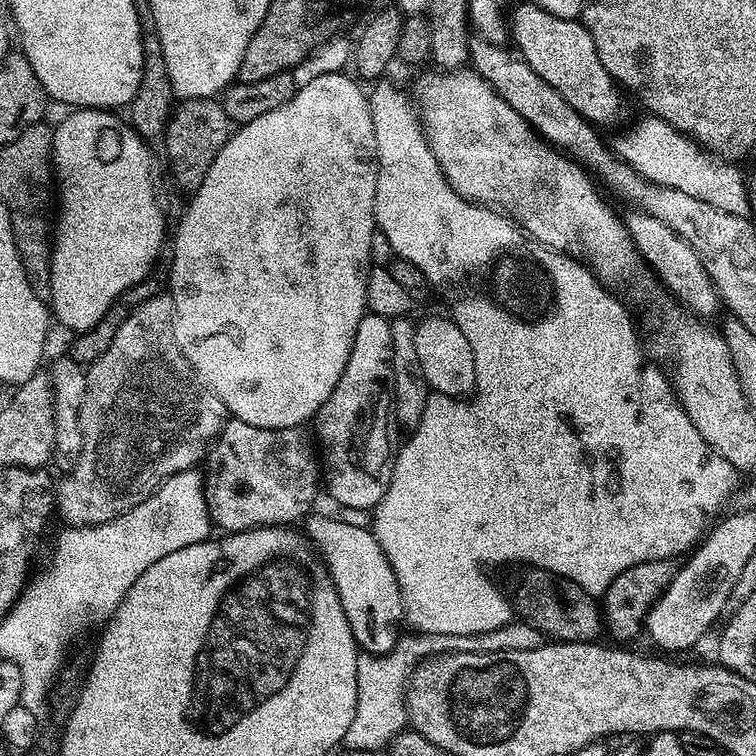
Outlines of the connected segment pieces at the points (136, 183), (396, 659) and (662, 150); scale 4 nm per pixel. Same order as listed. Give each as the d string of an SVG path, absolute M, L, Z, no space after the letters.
M76 108L75 110L69 111L72 112L68 117L65 118L64 121L61 122L60 125L55 125L52 128L52 167L54 169L54 180L58 185L58 212L60 208L60 222L56 222L54 226L54 239L52 241L52 261L50 262L50 294L52 295L52 299L50 301L50 312L54 317L55 323L56 320L61 324L64 328L69 328L72 331L72 334L79 334L81 332L89 332L94 326L98 326L98 322L102 322L102 318L105 314L107 314L112 307L116 305L117 300L120 299L122 294L126 294L126 290L130 290L134 285L142 283L142 281L149 279L153 275L152 267L156 264L156 259L160 256L160 247L165 247L166 244L166 236L164 240L164 216L160 213L160 204L156 201L156 188L152 185L152 156L148 153L149 145L145 142L143 138L138 135L135 128L129 126L127 123L124 124L119 120L117 113L115 111L106 109L106 108Z
M516 620L514 624L508 624L500 628L490 628L486 634L434 634L408 632L401 635L396 644L384 656L375 656L372 653L361 653L357 667L358 681L358 706L354 706L354 718L350 727L346 729L343 747L347 750L366 750L370 754L376 754L379 748L387 749L392 739L409 727L408 708L404 704L404 696L407 692L408 680L412 677L413 670L421 664L422 659L433 655L443 655L445 652L509 652L510 650L528 650L540 647L544 642L544 636L530 623Z
M645 115L637 132L628 132L624 136L624 149L619 149L621 160L627 162L639 176L651 184L664 184L667 188L682 190L690 198L710 202L718 210L726 210L735 216L748 216L748 190L742 186L742 176L737 165L717 158L711 152L700 147L684 132L670 126L659 116Z

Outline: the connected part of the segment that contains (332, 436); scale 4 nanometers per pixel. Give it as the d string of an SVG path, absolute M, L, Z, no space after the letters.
M365 314L364 317L358 322L358 331L354 333L354 342L352 343L352 349L350 350L350 358L346 362L346 370L342 370L342 378L338 378L338 386L334 386L334 394L330 394L330 398L326 398L326 402L322 407L320 407L319 412L316 413L314 417L314 425L316 424L316 432L320 435L320 444L319 447L322 449L322 480L326 485L326 492L328 488L328 492L333 496L334 499L337 500L338 503L341 504L344 508L368 508L367 510L375 509L376 504L382 498L382 494L386 494L386 486L390 482L390 478L392 477L392 462L394 459L394 444L392 448L392 440L388 437L388 420L390 424L390 417L394 412L394 405L392 403L392 363L394 362L394 334L392 333L392 320L386 316L374 316L371 314Z

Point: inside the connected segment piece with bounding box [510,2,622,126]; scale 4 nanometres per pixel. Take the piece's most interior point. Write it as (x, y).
(561, 51)

